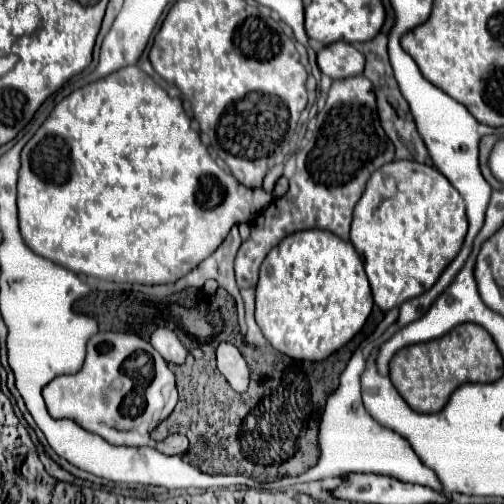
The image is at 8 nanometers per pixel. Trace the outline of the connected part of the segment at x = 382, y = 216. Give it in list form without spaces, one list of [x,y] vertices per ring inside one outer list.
[[[417,161],[385,163],[367,181],[351,223],[351,243],[363,259],[375,305],[389,311],[427,291],[459,253],[465,233],[463,197],[437,169]]]

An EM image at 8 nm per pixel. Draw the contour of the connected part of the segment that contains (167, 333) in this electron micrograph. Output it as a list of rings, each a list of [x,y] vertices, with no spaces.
[[[157,327],[151,335],[151,345],[169,363],[183,363],[185,357],[187,357],[187,349],[181,345],[179,337],[169,327]]]

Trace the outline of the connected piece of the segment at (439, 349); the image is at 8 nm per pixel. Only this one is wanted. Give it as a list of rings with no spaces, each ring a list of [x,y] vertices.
[[[463,323],[447,335],[407,345],[399,349],[389,363],[389,377],[405,403],[419,413],[437,413],[447,403],[449,395],[463,383],[491,383],[503,375],[503,357],[493,337],[477,323]]]

